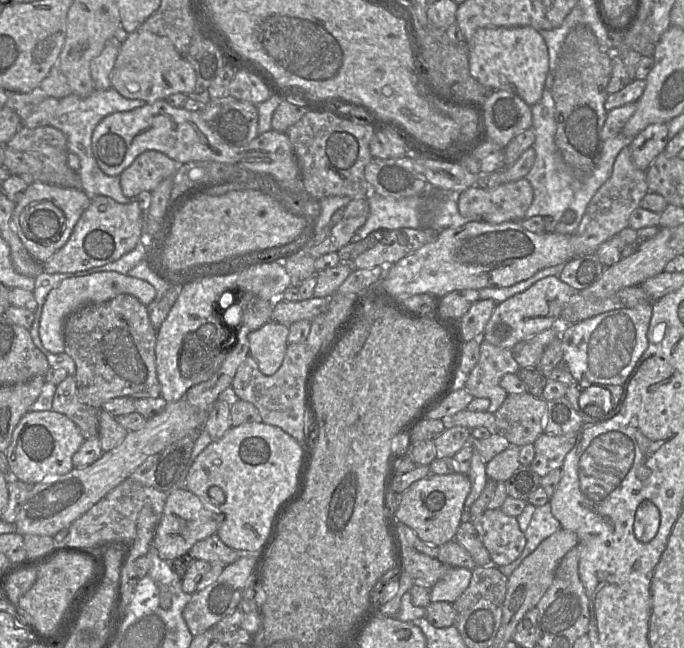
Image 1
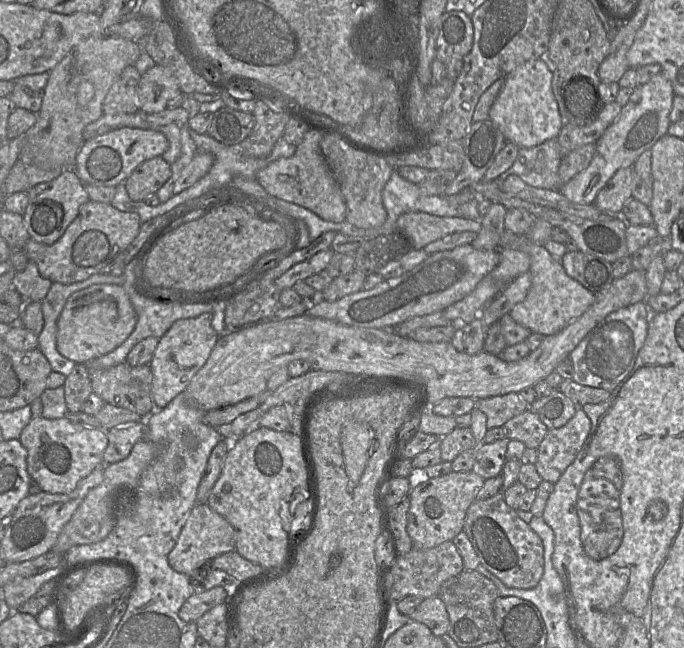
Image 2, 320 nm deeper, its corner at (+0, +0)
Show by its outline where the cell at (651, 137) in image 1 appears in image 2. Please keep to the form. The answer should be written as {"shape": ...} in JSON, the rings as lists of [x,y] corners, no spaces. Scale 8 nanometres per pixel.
{"shape":[[[622,167],[602,188],[594,205],[608,216],[620,216],[624,205],[632,199],[633,168]]]}

